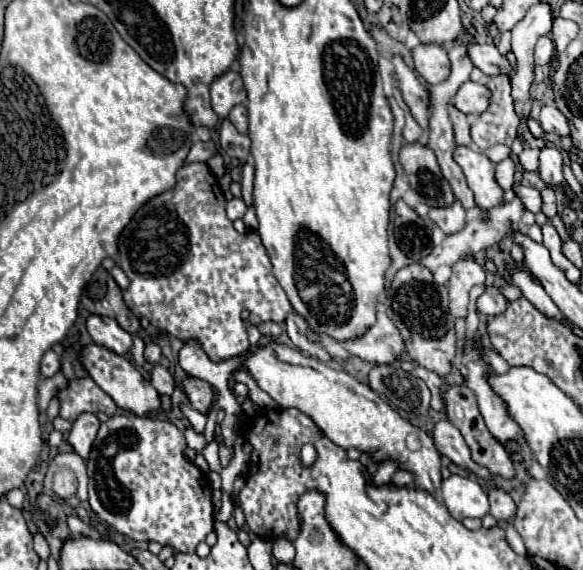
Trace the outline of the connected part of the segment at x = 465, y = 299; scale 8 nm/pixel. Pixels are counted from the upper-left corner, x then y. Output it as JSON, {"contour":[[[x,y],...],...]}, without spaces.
{"contour":[[[469,255],[453,265],[453,275],[449,279],[449,315],[453,319],[467,317],[469,305],[469,291],[475,285],[485,283],[485,269]]]}

